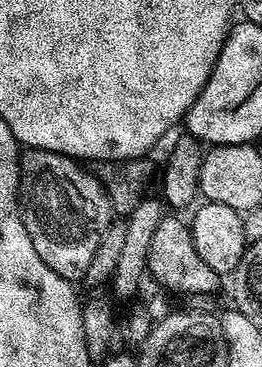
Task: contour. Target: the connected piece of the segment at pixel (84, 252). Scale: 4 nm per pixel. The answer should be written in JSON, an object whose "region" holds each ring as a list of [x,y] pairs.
{"region":[[[30,150],[22,160],[20,209],[24,228],[28,228],[28,236],[32,236],[32,244],[44,264],[71,284],[77,283],[77,278],[85,279],[97,246],[115,217],[108,196],[93,173],[62,154]]]}

